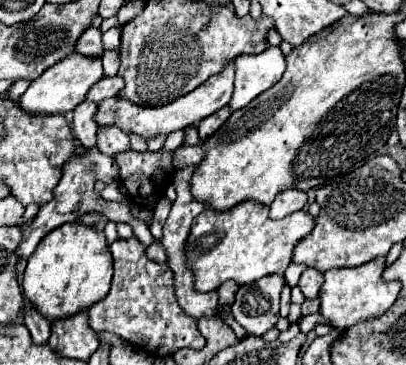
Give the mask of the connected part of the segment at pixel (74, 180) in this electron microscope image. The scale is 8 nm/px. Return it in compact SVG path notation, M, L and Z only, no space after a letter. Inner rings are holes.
M96 148L94 150L86 150L84 156L74 156L70 162L66 162L66 168L64 168L64 174L62 174L62 180L60 184L56 186L54 190L54 200L46 202L44 206L40 206L40 212L36 214L36 218L24 228L22 232L22 242L18 246L18 256L20 258L30 258L32 252L36 250L38 242L54 228L66 224L66 222L76 222L80 216L88 214L88 212L100 212L104 214L108 220L112 222L126 222L132 226L136 238L144 244L144 246L150 246L154 244L154 236L150 234L146 222L142 222L140 218L134 218L130 214L130 206L128 204L108 204L106 200L102 200L96 192L94 192L94 182L96 180L104 180L104 182L114 182L118 178L118 166L114 162L114 158L110 156L104 156L102 152L98 152Z

